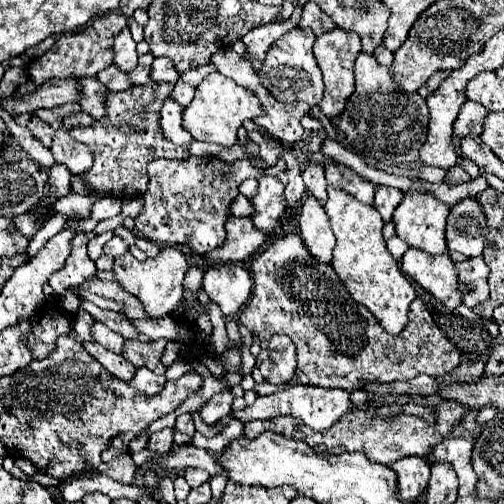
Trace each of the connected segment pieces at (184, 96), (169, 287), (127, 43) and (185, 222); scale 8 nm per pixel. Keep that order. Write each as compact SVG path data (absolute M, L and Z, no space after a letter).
M177 81L177 83L175 83L175 89L171 91L171 97L173 97L175 101L179 101L179 105L187 107L187 105L193 101L195 91L197 91L197 89L195 89L193 85L183 83L183 81Z
M163 247L157 257L147 259L143 263L139 263L129 253L117 257L115 265L113 265L113 273L115 273L117 283L123 285L125 291L139 297L139 301L143 303L149 317L165 317L183 299L183 279L185 279L187 267L189 267L187 265L187 255L179 247Z
M129 27L121 31L115 39L115 65L121 67L123 71L133 71L137 67L137 51L135 51L135 41L129 33Z
M189 157L189 159L157 159L149 165L149 189L143 195L145 209L135 217L135 229L161 245L189 245L195 253L205 255L225 243L225 223L229 219L229 207L239 195L239 185L249 178L259 178L263 174L275 175L284 172L285 161L279 157L277 163L263 171L255 171L249 159L237 159L235 163L221 161L219 157Z

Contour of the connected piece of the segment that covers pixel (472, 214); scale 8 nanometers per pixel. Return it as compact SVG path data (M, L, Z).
M473 195L463 197L449 213L447 219L447 249L459 251L467 257L483 253L487 235L487 219L481 205Z

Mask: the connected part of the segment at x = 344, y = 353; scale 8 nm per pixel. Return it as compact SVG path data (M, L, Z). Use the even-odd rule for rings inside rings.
M289 233L273 241L253 259L251 273L253 293L239 321L251 333L259 335L263 349L267 349L275 333L285 333L293 339L299 349L299 367L293 385L355 391L367 381L409 381L421 373L437 379L461 363L457 349L445 339L421 299L413 301L405 329L399 335L389 335L365 305L349 297L333 265L317 263L309 255L299 233Z

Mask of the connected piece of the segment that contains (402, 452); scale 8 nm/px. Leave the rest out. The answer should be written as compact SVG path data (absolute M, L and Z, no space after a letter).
M441 401L435 405L437 411L437 423L433 423L433 427L429 427L429 423L425 423L425 419L417 419L415 415L397 415L397 419L377 419L375 415L369 415L363 409L353 409L349 413L345 413L333 427L329 427L327 431L311 431L303 425L295 425L295 421L291 417L277 417L277 419L269 419L269 421L251 421L245 423L243 429L243 437L257 437L263 431L273 431L279 433L283 437L291 437L291 439L299 439L303 443L307 443L313 451L317 453L343 453L345 451L359 451L363 453L367 459L383 463L383 465L391 465L397 459L409 457L409 455L429 455L429 451L441 441L445 439L445 435L449 435L449 431L453 431L453 427L457 423L461 423L461 419L469 413L469 407L461 405L461 403L453 403L453 401Z

